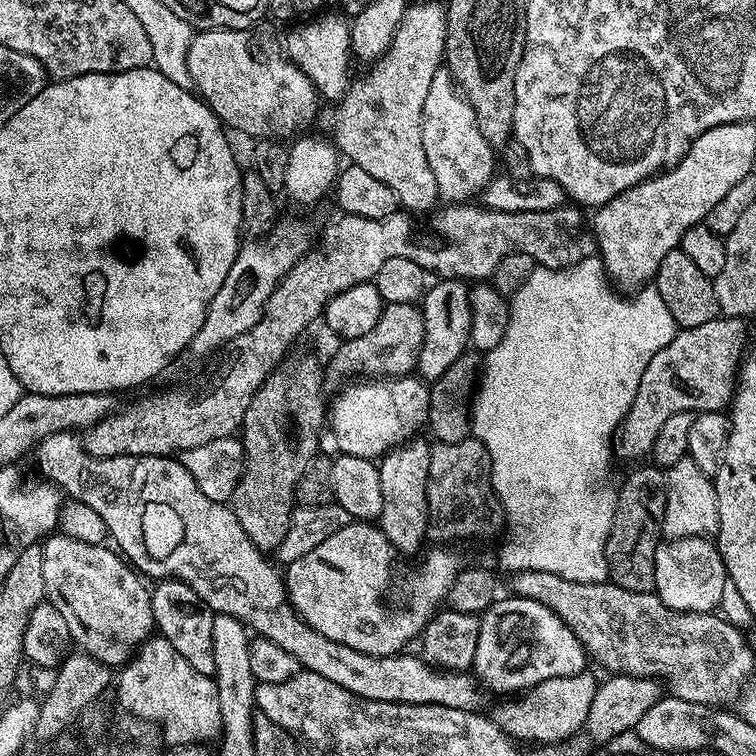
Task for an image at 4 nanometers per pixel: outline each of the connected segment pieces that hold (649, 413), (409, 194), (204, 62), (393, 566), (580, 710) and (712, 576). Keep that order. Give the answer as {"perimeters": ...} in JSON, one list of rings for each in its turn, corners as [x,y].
{"perimeters":[[[[717,318],[710,322],[702,322],[702,326],[679,329],[676,337],[662,350],[658,350],[654,358],[650,358],[650,366],[646,366],[642,374],[638,394],[612,435],[612,452],[624,460],[647,457],[654,446],[654,438],[658,438],[658,430],[662,430],[662,425],[666,423],[666,418],[674,418],[674,414],[683,412],[695,414],[727,409],[736,390],[742,357],[746,351],[744,324],[745,321],[740,318]]],[[[443,3],[415,4],[404,9],[402,22],[384,55],[335,105],[330,136],[341,157],[349,156],[347,159],[366,174],[390,186],[403,211],[428,214],[437,207],[440,191],[434,182],[434,170],[426,162],[420,124],[430,82],[444,64],[448,13]]],[[[253,26],[251,28],[210,28],[200,30],[195,33],[190,42],[190,50],[186,54],[186,66],[190,70],[190,78],[192,79],[191,87],[198,93],[200,100],[208,106],[208,111],[216,115],[220,119],[221,125],[225,129],[231,130],[233,133],[241,132],[244,136],[252,136],[256,140],[273,140],[284,142],[289,138],[295,137],[300,131],[299,128],[311,118],[316,112],[316,100],[318,101],[318,93],[315,85],[312,84],[310,78],[295,67],[292,61],[289,60],[285,45],[282,43],[281,37],[276,37],[274,33],[267,32],[264,26]]],[[[350,522],[342,530],[338,530],[338,534],[330,534],[330,538],[326,538],[326,542],[314,546],[314,550],[310,550],[310,554],[302,554],[302,558],[298,558],[286,568],[286,589],[288,603],[295,609],[297,615],[301,617],[309,625],[318,632],[324,634],[326,638],[330,638],[334,642],[342,642],[342,646],[350,646],[350,650],[362,650],[362,654],[370,654],[371,656],[394,656],[405,651],[404,644],[408,644],[417,639],[424,627],[428,625],[428,621],[432,619],[434,613],[445,603],[450,586],[454,582],[454,578],[459,574],[462,561],[451,552],[451,547],[436,546],[433,552],[425,551],[423,553],[424,561],[421,564],[407,564],[405,557],[397,553],[392,543],[385,538],[379,527],[372,522]]],[[[588,674],[550,678],[537,688],[521,695],[513,704],[504,704],[494,714],[494,720],[513,741],[536,740],[532,742],[556,742],[561,739],[560,724],[583,725],[588,719],[590,702],[596,693],[597,681]]],[[[687,536],[684,540],[662,542],[654,558],[656,596],[675,612],[711,612],[720,606],[722,586],[730,583],[720,550],[711,539]]]]}

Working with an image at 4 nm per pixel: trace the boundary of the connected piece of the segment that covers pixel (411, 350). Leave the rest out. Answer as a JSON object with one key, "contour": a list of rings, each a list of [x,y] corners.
{"contour":[[[415,303],[410,304],[385,304],[380,311],[378,323],[369,330],[367,334],[362,334],[362,338],[343,341],[340,349],[332,356],[327,371],[333,372],[336,376],[348,376],[353,372],[356,378],[395,378],[407,376],[416,372],[416,362],[418,354],[422,350],[422,338],[424,337],[424,313]]]}

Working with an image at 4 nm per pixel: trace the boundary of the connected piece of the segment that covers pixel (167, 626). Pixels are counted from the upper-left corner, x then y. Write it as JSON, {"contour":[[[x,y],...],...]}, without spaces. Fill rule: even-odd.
{"contour":[[[164,578],[157,584],[160,585],[156,589],[153,587],[150,592],[155,631],[164,636],[166,642],[170,642],[170,646],[174,646],[174,650],[178,650],[178,654],[182,654],[182,658],[186,658],[186,662],[190,662],[190,666],[198,670],[198,674],[212,676],[214,673],[212,609],[206,607],[198,598],[198,594],[194,594],[194,590],[190,590],[190,586],[186,586],[180,580]]]}

